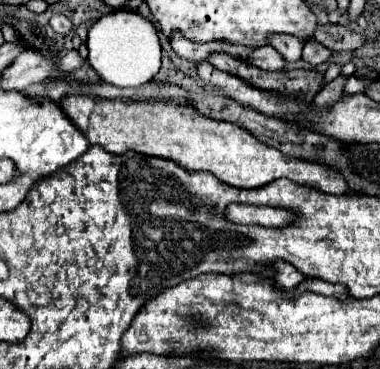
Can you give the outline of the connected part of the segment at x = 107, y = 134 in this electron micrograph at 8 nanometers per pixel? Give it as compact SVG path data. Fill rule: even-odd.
M68 95L62 97L62 109L82 129L90 145L100 145L108 153L122 155L132 149L144 155L156 155L176 161L184 169L210 171L220 181L240 189L256 189L268 185L274 179L286 177L298 185L322 189L326 193L348 193L348 185L342 175L334 169L326 169L318 163L302 161L280 153L274 147L260 143L246 129L214 121L192 107L174 103L152 103L152 101L124 101L124 99L96 99L90 95Z

